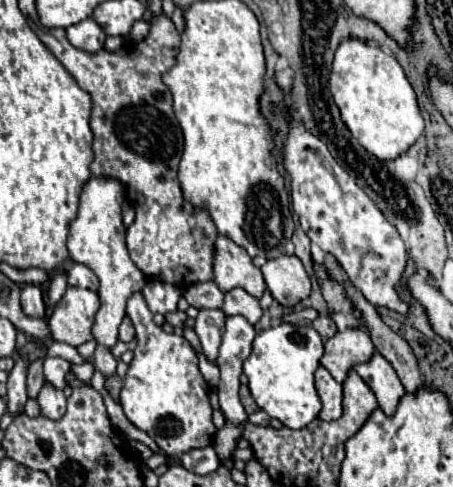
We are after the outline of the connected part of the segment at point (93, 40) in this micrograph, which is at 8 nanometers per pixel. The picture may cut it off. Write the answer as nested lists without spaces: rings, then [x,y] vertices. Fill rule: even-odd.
[[[87,18],[75,26],[69,26],[67,38],[75,48],[79,48],[87,54],[97,54],[103,50],[107,36],[105,36],[103,28],[93,18]]]

